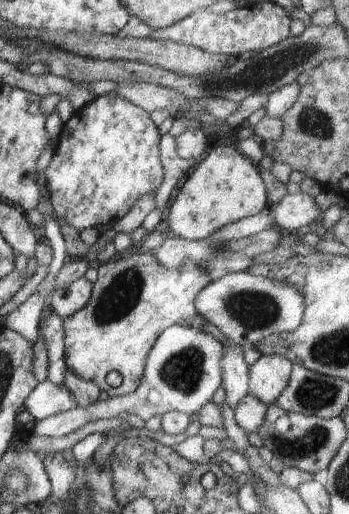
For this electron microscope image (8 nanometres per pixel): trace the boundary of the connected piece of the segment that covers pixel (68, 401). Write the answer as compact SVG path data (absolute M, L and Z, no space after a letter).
M45 380L35 386L23 405L25 411L29 411L34 421L39 421L76 408L77 401L75 401L75 395L65 386L59 387L59 385L53 385L51 381Z

